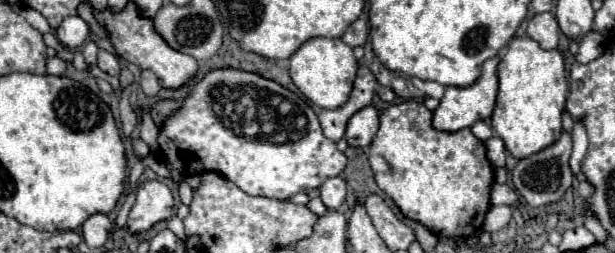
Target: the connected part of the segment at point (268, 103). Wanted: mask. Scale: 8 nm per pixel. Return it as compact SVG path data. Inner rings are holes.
M232 67L212 69L196 83L182 107L164 119L158 131L158 149L162 163L170 171L186 177L216 171L236 183L244 193L270 199L288 199L290 195L318 189L328 177L340 175L346 167L346 155L336 149L334 141L324 137L316 113L300 95L258 73ZM262 129L266 129L266 141L262 141Z

